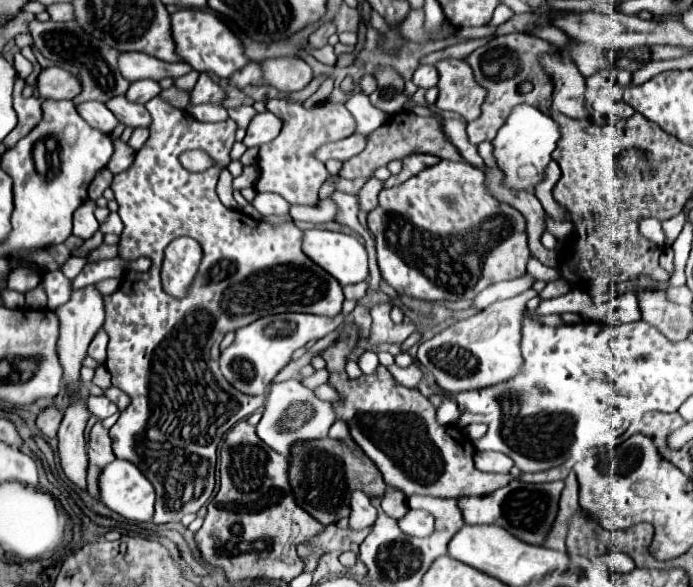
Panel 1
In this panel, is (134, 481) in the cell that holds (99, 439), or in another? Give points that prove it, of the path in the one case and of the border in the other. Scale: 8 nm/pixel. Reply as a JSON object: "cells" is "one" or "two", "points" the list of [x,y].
{"cells":"two","points":[[99,500],[98,477],[100,476],[102,469],[104,467],[107,467],[108,463],[111,463],[112,461],[114,461],[114,459],[117,458]]}

